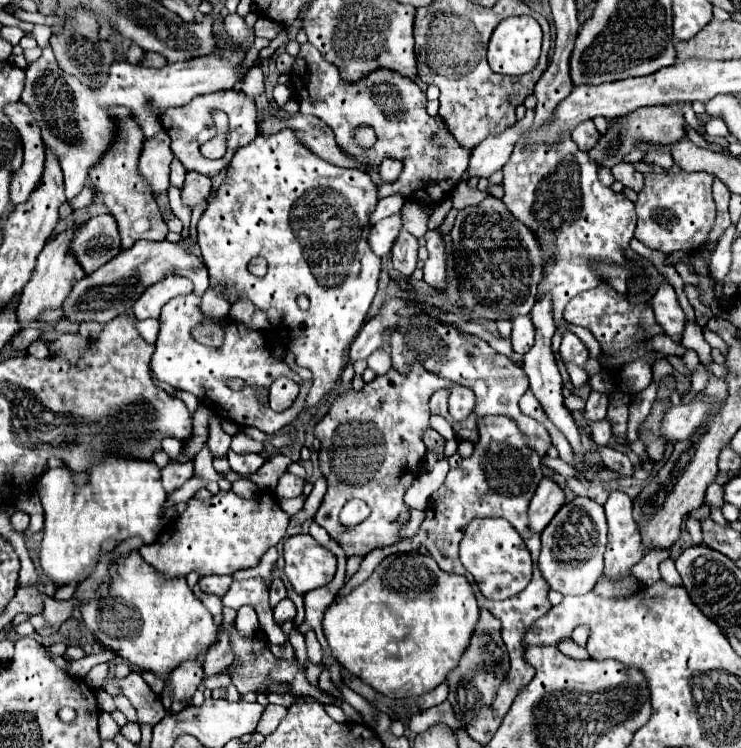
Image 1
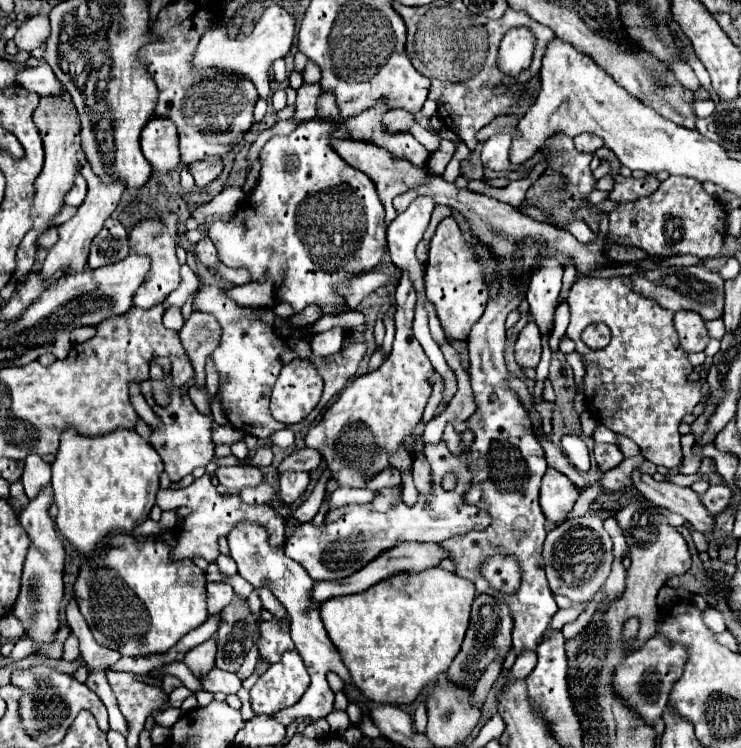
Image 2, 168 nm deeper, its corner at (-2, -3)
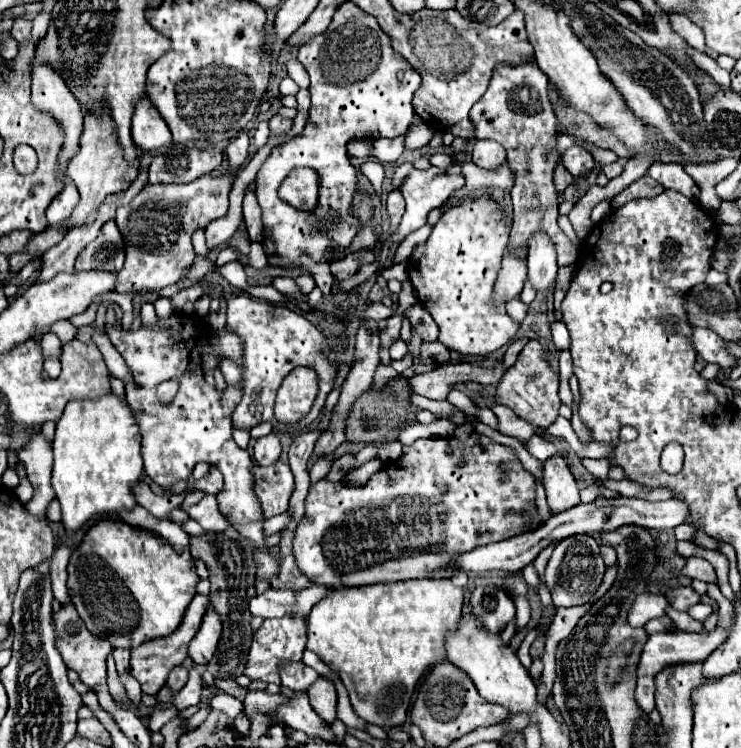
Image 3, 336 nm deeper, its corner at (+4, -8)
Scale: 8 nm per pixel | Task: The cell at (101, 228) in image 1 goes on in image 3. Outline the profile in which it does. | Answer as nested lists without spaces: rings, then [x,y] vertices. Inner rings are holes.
[[[114,221],[104,223],[98,237],[78,255],[76,271],[120,271],[124,265],[124,239]]]

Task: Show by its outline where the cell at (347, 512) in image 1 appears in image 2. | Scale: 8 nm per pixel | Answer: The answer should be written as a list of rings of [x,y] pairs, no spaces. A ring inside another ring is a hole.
[[[462,432],[462,444],[464,444],[464,456],[456,458],[450,454],[444,442],[438,446],[426,446],[426,458],[432,466],[432,494],[428,502],[420,496],[416,506],[406,506],[400,498],[400,494],[394,492],[394,488],[380,490],[378,498],[370,504],[346,504],[342,508],[330,510],[326,514],[326,522],[322,528],[312,526],[310,522],[300,524],[300,528],[286,540],[284,552],[288,558],[298,560],[304,570],[310,574],[312,580],[338,580],[344,576],[350,576],[356,572],[356,568],[362,568],[372,556],[378,556],[380,550],[388,550],[404,540],[414,542],[440,542],[456,534],[464,534],[470,530],[486,530],[490,524],[488,514],[480,512],[476,506],[468,506],[462,502],[464,492],[468,488],[468,468],[464,464],[468,444],[472,444],[472,432]],[[444,474],[456,476],[456,486],[452,490],[442,488]]]

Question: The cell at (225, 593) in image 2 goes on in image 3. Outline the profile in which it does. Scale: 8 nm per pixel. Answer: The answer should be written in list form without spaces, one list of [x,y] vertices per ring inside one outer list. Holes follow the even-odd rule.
[[[196,595],[194,601],[190,601],[190,605],[186,609],[186,617],[182,619],[182,625],[178,625],[178,629],[174,633],[170,633],[170,637],[160,637],[158,641],[146,641],[146,643],[138,645],[136,649],[132,649],[130,675],[142,685],[142,693],[156,695],[160,691],[160,687],[166,683],[168,673],[172,671],[172,667],[180,665],[188,657],[188,643],[192,641],[192,637],[200,629],[206,607],[208,607],[208,597]]]

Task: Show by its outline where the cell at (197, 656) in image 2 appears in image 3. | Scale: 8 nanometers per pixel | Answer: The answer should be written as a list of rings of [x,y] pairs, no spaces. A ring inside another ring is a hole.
[[[210,603],[198,633],[190,641],[190,657],[194,659],[196,665],[206,665],[212,659],[212,655],[218,647],[220,635],[222,635],[222,621],[220,621],[220,615],[216,613],[216,609]]]

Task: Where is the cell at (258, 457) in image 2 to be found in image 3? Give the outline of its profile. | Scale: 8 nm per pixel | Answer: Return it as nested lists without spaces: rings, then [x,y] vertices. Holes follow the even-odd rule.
[[[268,433],[264,437],[260,437],[254,445],[254,461],[256,465],[272,465],[274,461],[278,461],[280,457],[280,437],[278,433]]]

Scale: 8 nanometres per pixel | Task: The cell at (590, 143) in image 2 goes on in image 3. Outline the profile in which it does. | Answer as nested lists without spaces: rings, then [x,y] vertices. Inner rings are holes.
[[[570,147],[562,153],[562,165],[572,177],[588,177],[590,171],[596,167],[592,153],[584,147]]]

